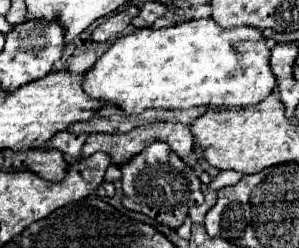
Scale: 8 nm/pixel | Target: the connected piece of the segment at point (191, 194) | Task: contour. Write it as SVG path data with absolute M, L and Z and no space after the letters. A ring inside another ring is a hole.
M153 142L149 148L145 148L141 154L131 158L125 166L121 166L123 172L123 206L133 212L141 212L159 224L177 230L189 208L201 204L203 192L201 182L191 166L187 166L181 158L177 158L167 144Z

